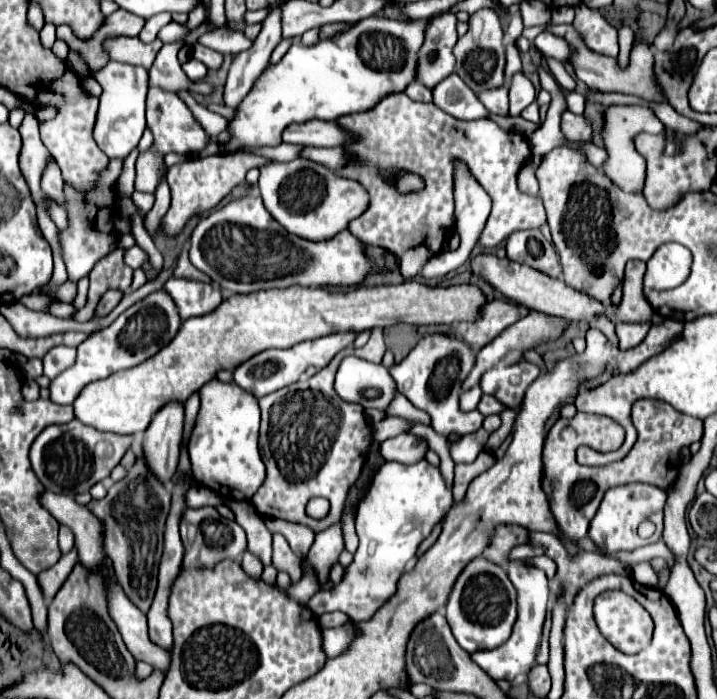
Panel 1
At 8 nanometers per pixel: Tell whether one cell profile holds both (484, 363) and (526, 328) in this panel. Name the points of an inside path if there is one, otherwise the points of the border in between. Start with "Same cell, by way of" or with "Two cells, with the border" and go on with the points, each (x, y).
Same cell, by way of (501, 343)

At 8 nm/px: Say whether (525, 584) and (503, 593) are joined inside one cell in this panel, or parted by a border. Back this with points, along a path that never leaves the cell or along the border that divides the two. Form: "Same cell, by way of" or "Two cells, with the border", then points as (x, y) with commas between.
Two cells, with the border (470, 654), (477, 651), (496, 649), (511, 636), (518, 615), (517, 589), (511, 583), (506, 567)

